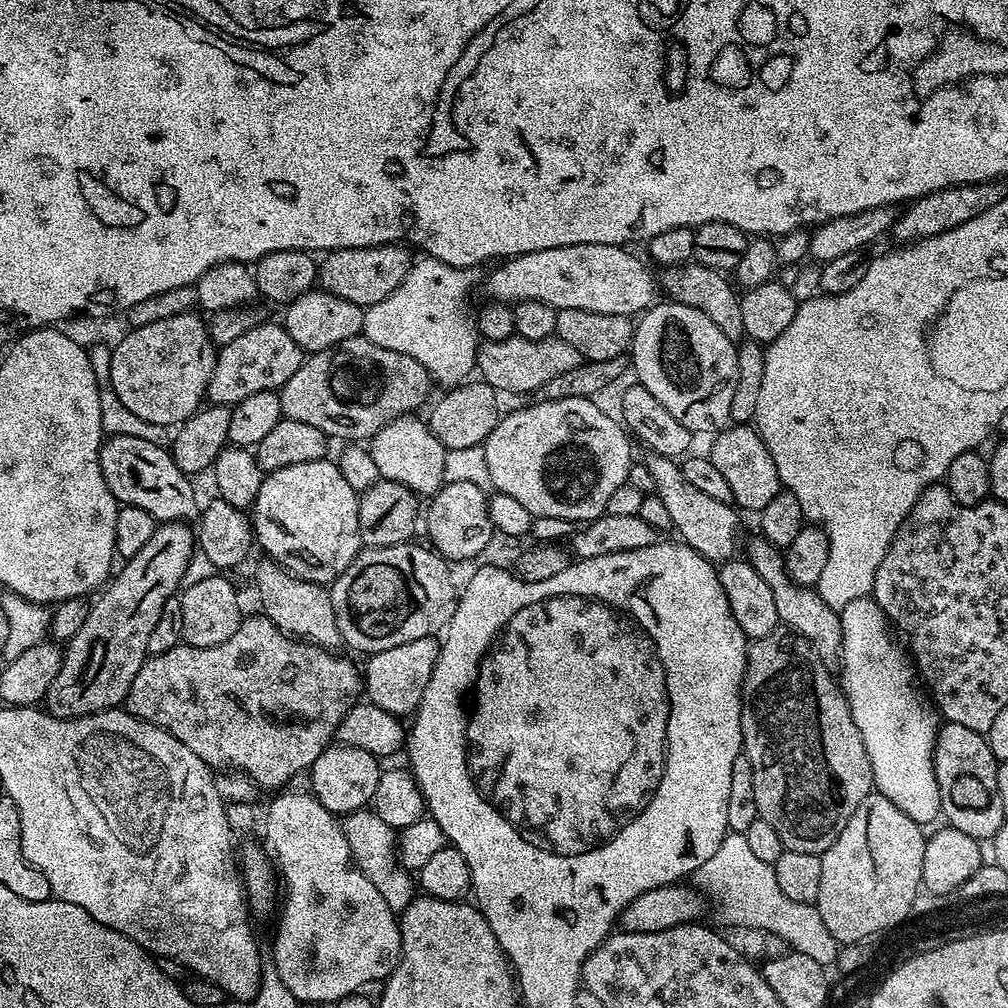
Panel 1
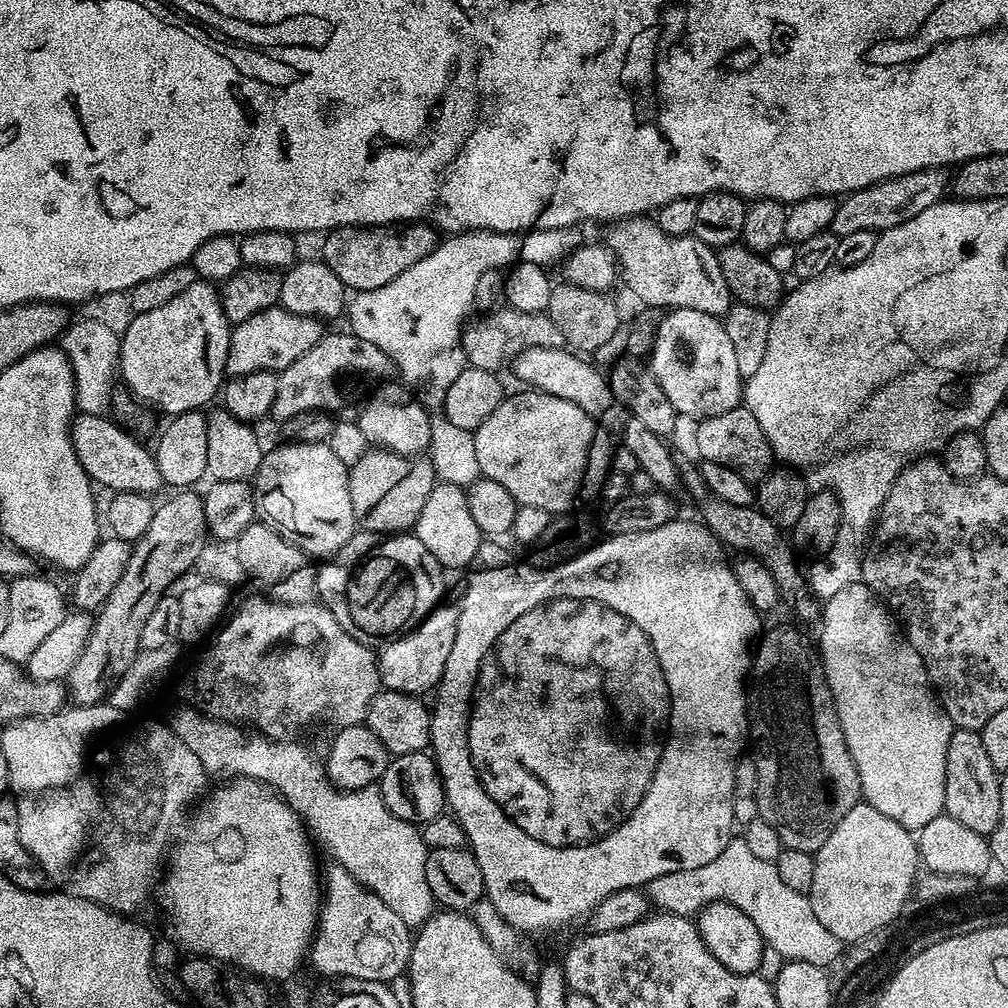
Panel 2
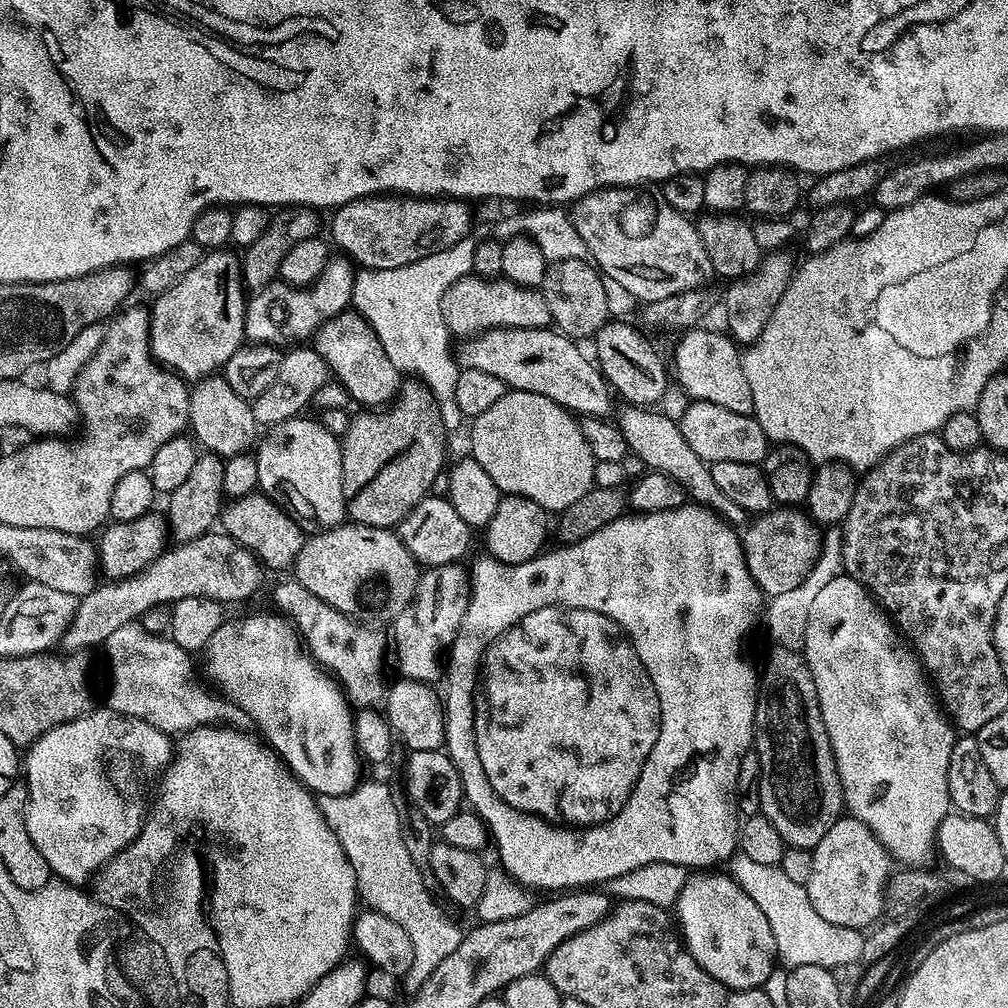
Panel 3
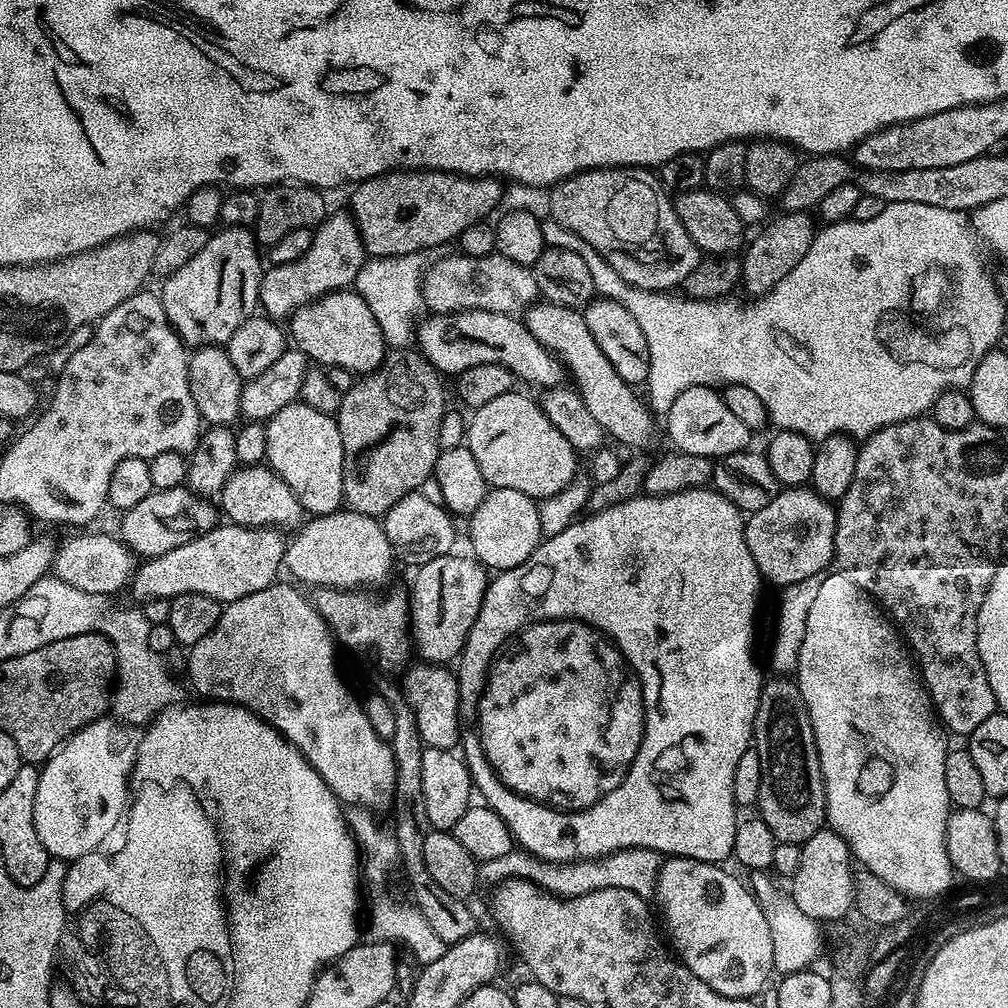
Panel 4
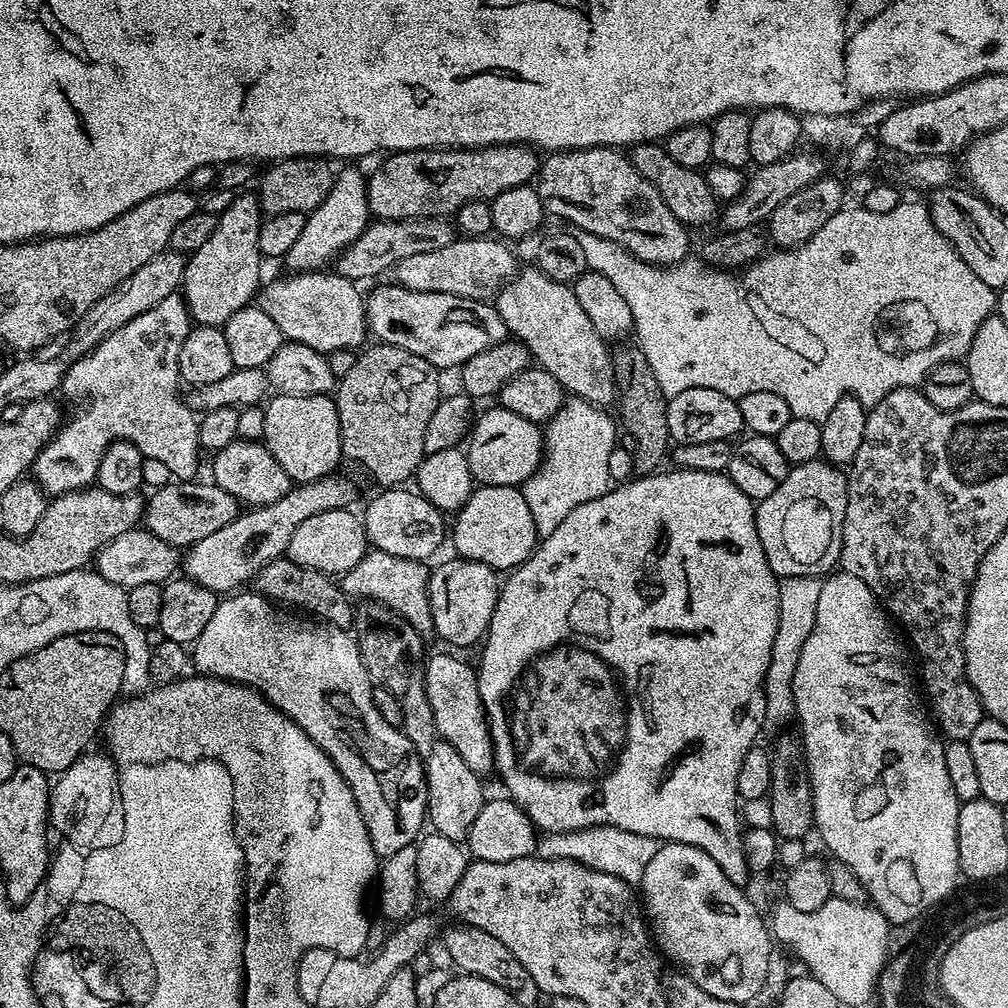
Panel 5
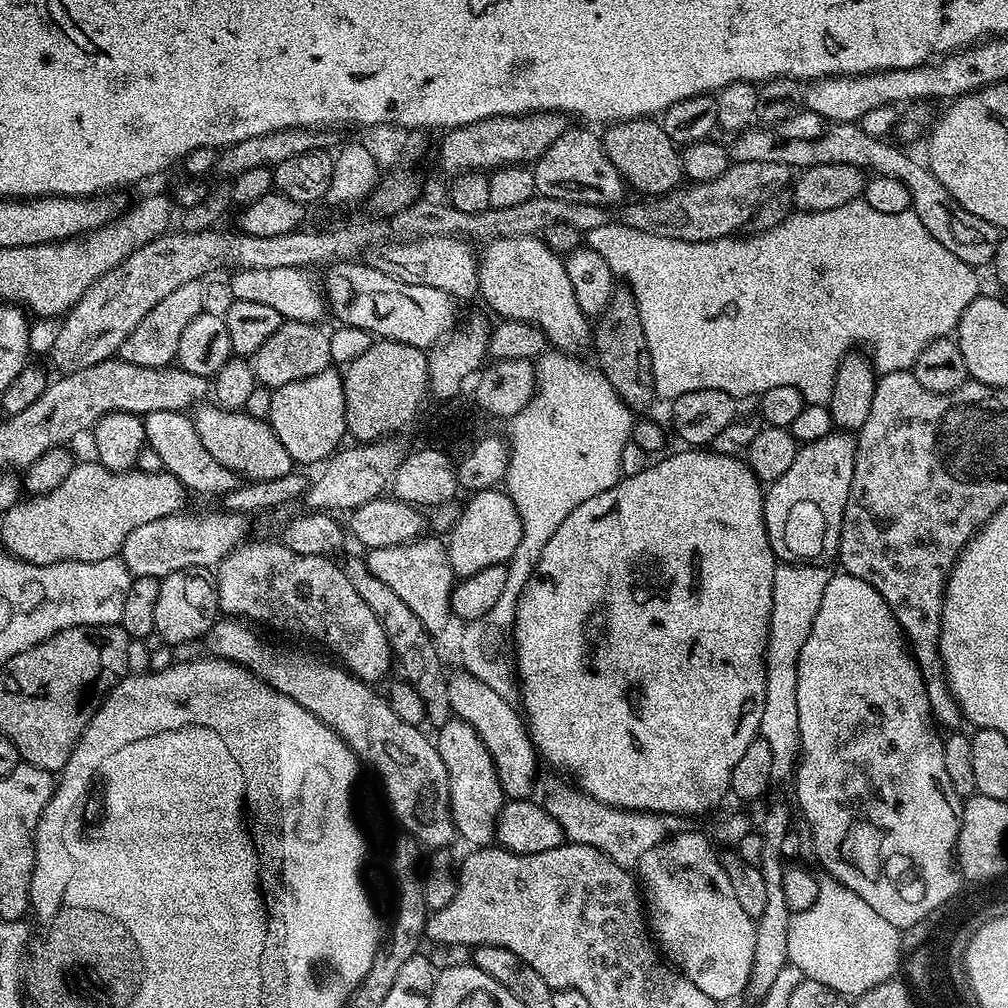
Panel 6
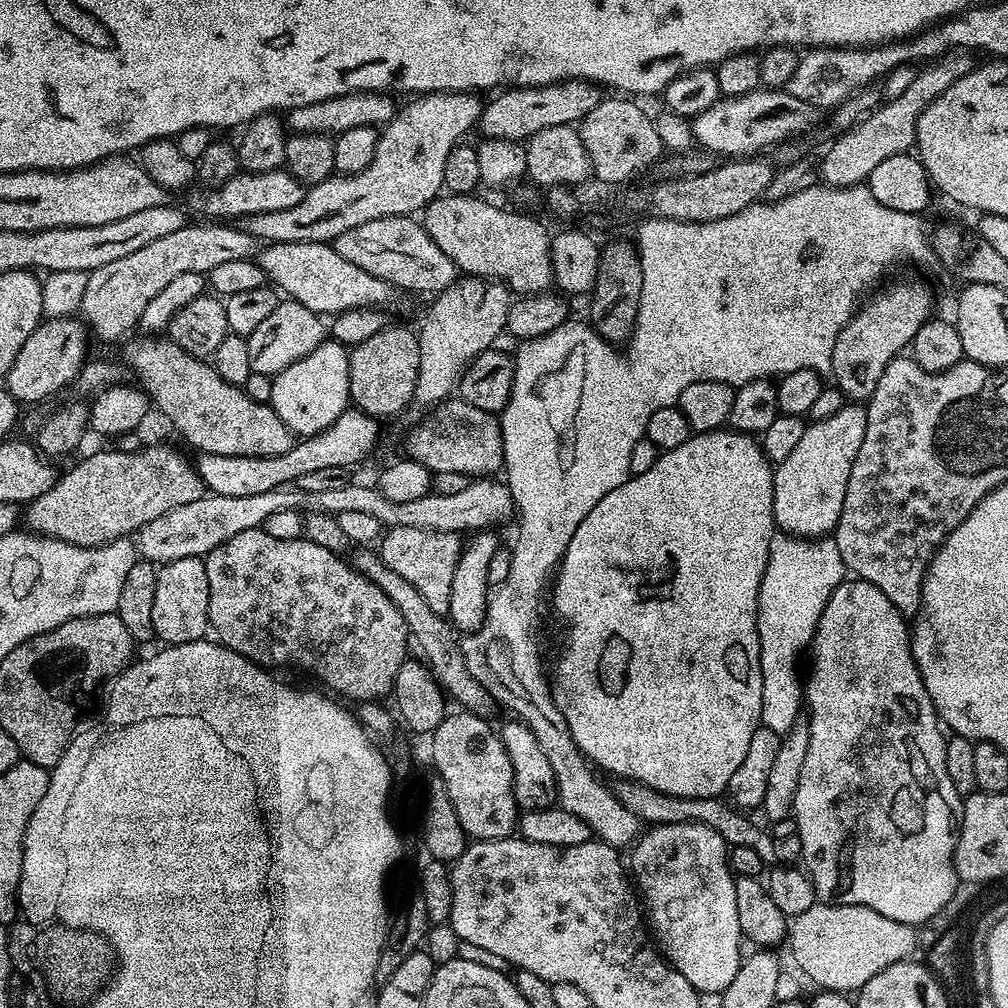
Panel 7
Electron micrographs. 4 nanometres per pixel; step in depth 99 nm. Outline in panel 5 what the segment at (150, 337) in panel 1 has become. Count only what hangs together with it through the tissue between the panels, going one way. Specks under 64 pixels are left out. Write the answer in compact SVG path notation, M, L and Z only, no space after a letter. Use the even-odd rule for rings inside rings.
M248 190L233 195L230 206L216 216L216 229L196 252L187 257L184 266L182 295L188 304L188 315L196 324L223 326L238 310L249 307L261 287L258 234L262 223L260 201Z

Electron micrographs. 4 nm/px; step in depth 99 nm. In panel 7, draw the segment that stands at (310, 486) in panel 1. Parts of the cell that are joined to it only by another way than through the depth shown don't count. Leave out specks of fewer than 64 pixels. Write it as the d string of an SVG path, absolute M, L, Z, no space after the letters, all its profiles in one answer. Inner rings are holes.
M326 338L306 358L286 366L272 377L273 389L269 404L274 414L286 422L296 438L307 438L326 430L342 413L350 408L350 370L348 369L349 349L335 338Z

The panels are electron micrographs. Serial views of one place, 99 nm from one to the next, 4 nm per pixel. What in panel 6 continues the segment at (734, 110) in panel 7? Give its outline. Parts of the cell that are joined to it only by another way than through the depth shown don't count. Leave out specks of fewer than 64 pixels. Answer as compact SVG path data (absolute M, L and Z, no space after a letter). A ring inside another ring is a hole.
M800 110L775 128L747 129L743 136L735 139L737 141L731 145L730 154L737 163L778 161L791 168L824 163L850 164L875 175L898 178L910 190L911 209L932 238L950 250L957 260L975 268L982 268L986 263L989 265L995 259L1000 241L999 229L961 207L925 163L919 163L898 147L874 138L862 127L859 123L840 123L824 119L816 112Z

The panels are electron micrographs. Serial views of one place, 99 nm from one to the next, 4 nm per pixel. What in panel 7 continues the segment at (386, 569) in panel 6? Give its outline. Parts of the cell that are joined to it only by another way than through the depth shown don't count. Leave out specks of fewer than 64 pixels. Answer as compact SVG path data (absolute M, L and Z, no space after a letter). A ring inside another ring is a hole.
M414 526L389 528L379 541L378 551L386 566L406 578L426 598L432 610L447 613L450 606L450 582L454 582L454 566L458 566L462 551L462 540L457 533L418 530Z

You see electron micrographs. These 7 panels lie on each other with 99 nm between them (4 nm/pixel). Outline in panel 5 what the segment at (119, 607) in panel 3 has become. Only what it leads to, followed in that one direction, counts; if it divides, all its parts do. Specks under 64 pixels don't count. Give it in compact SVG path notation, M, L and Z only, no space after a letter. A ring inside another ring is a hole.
M341 474L323 476L309 484L296 484L278 502L261 504L251 510L241 511L230 526L222 526L215 534L202 538L202 542L191 545L182 560L185 577L217 594L232 594L251 581L266 565L281 559L290 546L290 534L319 512L348 508L356 496L356 488Z

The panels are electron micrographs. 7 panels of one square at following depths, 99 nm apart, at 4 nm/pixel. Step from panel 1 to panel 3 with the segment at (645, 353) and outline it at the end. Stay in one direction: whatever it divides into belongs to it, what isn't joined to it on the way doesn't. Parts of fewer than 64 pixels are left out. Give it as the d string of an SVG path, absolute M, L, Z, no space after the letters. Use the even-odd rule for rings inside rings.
M693 326L687 331L683 333L684 336L681 338L680 341L676 344L676 376L674 372L674 380L676 383L676 380L678 383L680 383L680 388L682 391L685 392L686 395L688 395L687 399L689 401L693 400L701 400L702 402L714 402L714 406L726 406L726 410L734 410L734 414L746 414L747 416L752 415L752 407L754 406L754 394L750 394L750 382L746 378L746 374L744 373L744 362L741 356L741 353L738 351L731 352L730 349L724 348L720 352L720 336L716 332L707 332L706 329L700 328L704 326Z

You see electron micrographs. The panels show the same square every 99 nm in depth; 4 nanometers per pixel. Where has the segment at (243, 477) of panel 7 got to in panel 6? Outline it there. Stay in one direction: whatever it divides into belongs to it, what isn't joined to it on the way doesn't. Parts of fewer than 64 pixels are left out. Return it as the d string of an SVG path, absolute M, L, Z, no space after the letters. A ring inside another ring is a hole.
M150 412L143 417L146 444L152 447L162 460L163 471L182 482L189 493L201 492L204 496L221 497L238 487L238 477L233 469L222 466L202 446L198 432L192 424L192 416L183 412Z

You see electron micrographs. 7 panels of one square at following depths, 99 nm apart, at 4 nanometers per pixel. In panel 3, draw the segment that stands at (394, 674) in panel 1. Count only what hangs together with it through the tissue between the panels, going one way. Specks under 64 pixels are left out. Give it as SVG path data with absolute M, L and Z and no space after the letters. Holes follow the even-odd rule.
M459 563L443 564L437 568L428 568L421 575L420 584L416 588L416 596L411 605L402 614L397 616L391 625L392 644L396 647L396 668L399 675L405 680L417 680L423 684L435 685L436 679L441 679L445 671L446 653L456 641L458 630L462 626L462 620L468 609L470 595L470 576L467 571L460 569Z

